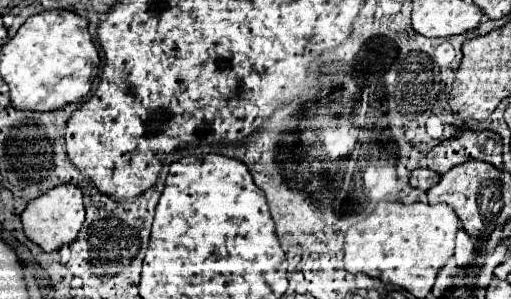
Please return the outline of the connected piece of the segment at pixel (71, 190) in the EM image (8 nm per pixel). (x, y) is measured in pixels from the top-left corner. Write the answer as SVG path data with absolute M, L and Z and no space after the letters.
M63 183L57 185L49 191L45 191L43 195L39 195L37 199L31 199L25 207L25 211L21 213L21 221L23 221L23 229L25 235L37 243L43 251L53 251L63 247L65 243L71 243L73 237L77 237L83 221L85 221L85 207L83 207L83 193L77 185L71 183Z

